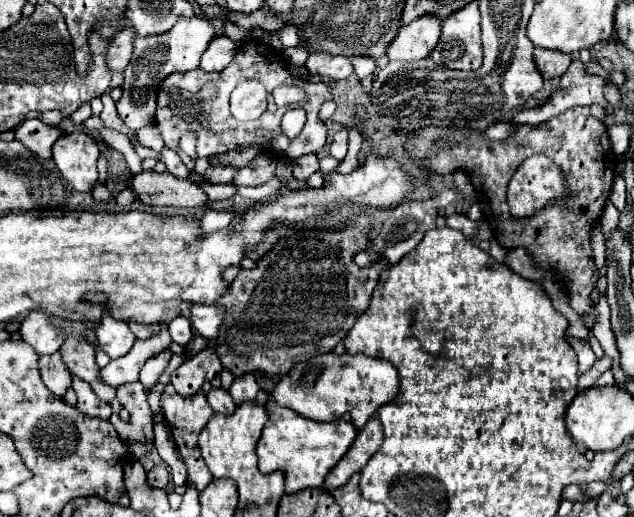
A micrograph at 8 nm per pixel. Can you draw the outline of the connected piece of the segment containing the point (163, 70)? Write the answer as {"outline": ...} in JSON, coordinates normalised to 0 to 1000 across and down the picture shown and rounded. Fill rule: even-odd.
{"outline":[[[303,33],[303,37],[284,37],[268,60],[256,68],[215,75],[208,118],[196,133],[196,164],[192,164],[196,180],[183,199],[186,226],[196,234],[202,250],[218,253],[227,242],[243,238],[249,161],[256,161],[271,141],[293,141],[309,133],[315,106],[322,103],[334,72],[338,72],[338,52],[328,41]]]}

